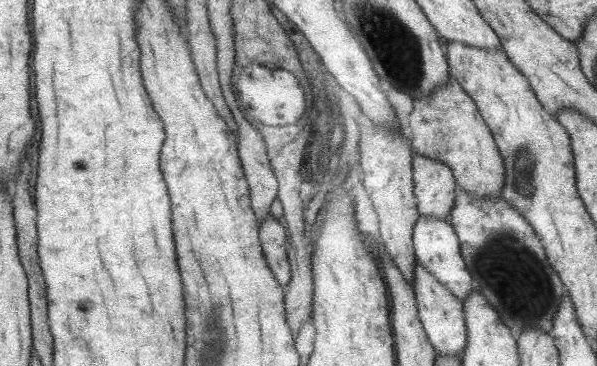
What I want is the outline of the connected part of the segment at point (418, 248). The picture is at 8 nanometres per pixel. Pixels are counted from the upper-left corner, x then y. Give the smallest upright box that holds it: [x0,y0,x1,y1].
[413,215,477,303]

